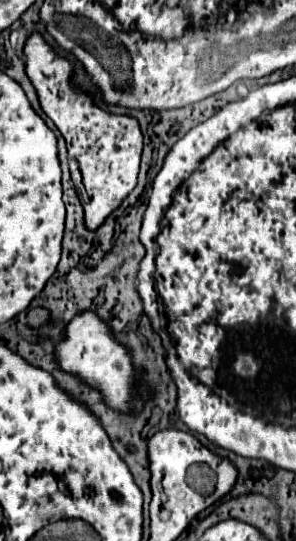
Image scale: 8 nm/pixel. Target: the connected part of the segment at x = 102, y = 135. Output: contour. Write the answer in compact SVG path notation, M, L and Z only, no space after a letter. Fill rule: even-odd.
M32 33L26 39L24 57L26 57L26 75L30 77L30 81L32 81L34 89L36 89L36 95L38 95L42 111L54 121L54 125L58 127L58 131L62 133L62 137L68 143L70 169L76 169L76 167L80 169L82 183L84 183L86 193L90 197L90 201L84 203L84 225L90 231L96 231L106 221L106 217L112 211L116 211L120 207L120 203L128 197L128 193L136 187L138 169L140 169L140 155L142 155L142 131L140 131L140 125L138 125L138 121L134 117L112 115L112 113L100 109L98 105L94 105L94 99L88 93L84 93L82 89L76 89L70 83L72 73L74 73L74 65L68 59L56 55L54 49L46 43L46 39L40 33Z

